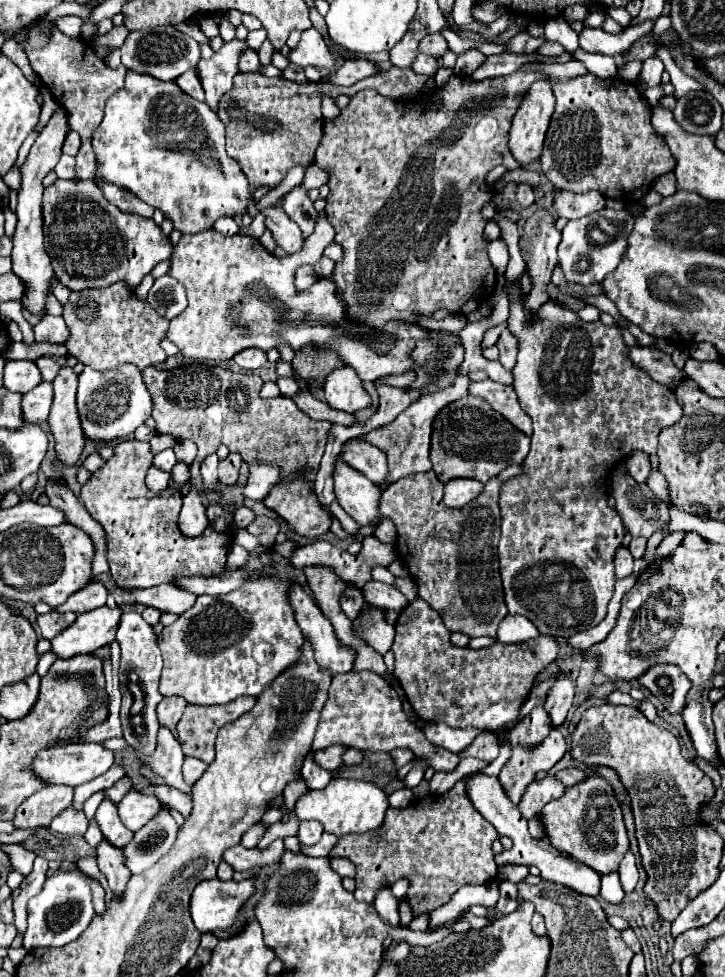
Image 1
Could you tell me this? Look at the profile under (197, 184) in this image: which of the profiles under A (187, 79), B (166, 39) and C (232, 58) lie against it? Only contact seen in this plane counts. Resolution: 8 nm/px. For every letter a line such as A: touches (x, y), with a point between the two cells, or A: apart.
A: touches (187, 93)
B: touches (149, 74)
C: touches (210, 107)

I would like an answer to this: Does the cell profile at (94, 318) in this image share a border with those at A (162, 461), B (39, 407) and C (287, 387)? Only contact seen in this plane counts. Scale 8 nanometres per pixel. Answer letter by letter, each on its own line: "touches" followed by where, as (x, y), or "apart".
A: apart
B: apart
C: apart

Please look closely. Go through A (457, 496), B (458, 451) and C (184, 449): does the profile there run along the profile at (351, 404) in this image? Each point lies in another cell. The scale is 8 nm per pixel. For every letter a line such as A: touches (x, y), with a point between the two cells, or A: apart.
A: apart
B: apart
C: apart

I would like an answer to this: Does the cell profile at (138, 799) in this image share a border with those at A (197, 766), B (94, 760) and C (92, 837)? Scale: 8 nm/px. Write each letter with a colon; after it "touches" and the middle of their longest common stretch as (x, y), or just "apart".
A: apart
B: apart
C: apart

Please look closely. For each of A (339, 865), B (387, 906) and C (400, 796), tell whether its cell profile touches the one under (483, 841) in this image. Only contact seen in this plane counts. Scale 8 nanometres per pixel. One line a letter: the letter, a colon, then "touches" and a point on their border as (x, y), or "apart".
A: touches (348, 859)
B: touches (377, 889)
C: touches (403, 807)

